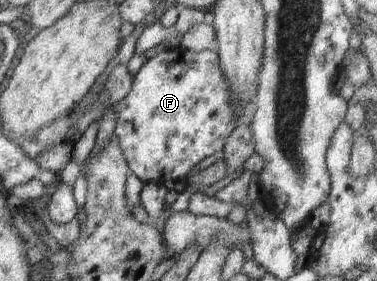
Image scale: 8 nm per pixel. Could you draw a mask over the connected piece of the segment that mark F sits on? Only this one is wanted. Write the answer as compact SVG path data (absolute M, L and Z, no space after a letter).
M175 48L166 49L149 59L141 70L135 74L131 91L120 102L107 106L103 112L113 110L115 114L115 130L123 156L130 171L144 183L161 183L167 180L186 180L187 174L205 158L215 152L224 150L227 137L241 122L231 108L231 90L227 86L227 78L223 76L220 58L217 52L204 50L196 52Z

